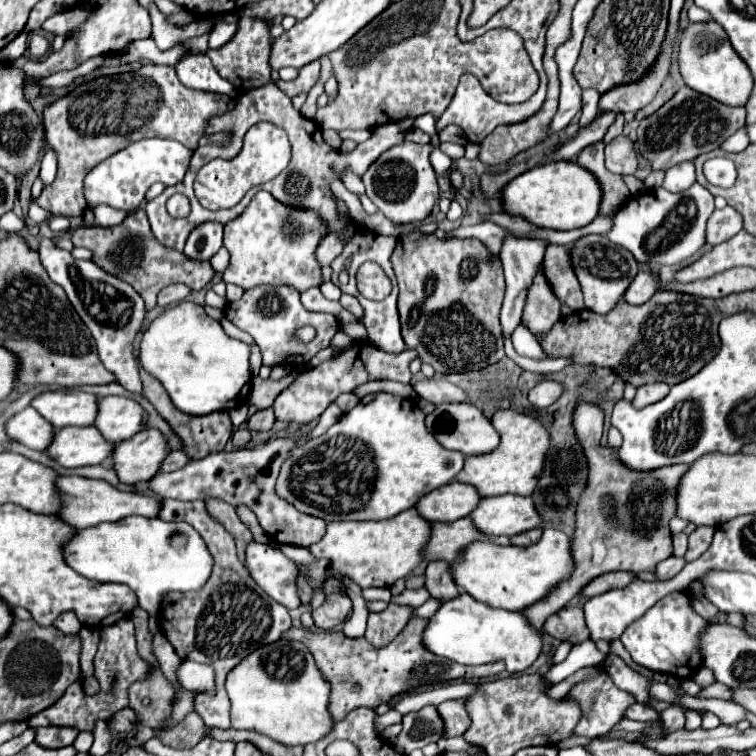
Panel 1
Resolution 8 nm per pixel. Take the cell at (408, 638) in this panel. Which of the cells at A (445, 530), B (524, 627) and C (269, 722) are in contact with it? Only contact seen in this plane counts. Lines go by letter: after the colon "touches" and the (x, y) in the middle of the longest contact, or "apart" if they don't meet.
A: apart
B: touches (453, 661)
C: touches (317, 668)

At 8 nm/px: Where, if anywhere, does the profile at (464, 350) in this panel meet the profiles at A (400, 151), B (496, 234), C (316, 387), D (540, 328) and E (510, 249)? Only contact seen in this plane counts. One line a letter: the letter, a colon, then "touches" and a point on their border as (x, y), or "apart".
A: touches (394, 222)
B: touches (479, 240)
C: touches (414, 350)
D: apart
E: touches (503, 297)

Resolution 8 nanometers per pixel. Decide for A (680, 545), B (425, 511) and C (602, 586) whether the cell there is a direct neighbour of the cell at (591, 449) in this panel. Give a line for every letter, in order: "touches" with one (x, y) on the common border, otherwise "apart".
A: touches (672, 545)
B: apart
C: touches (607, 572)

